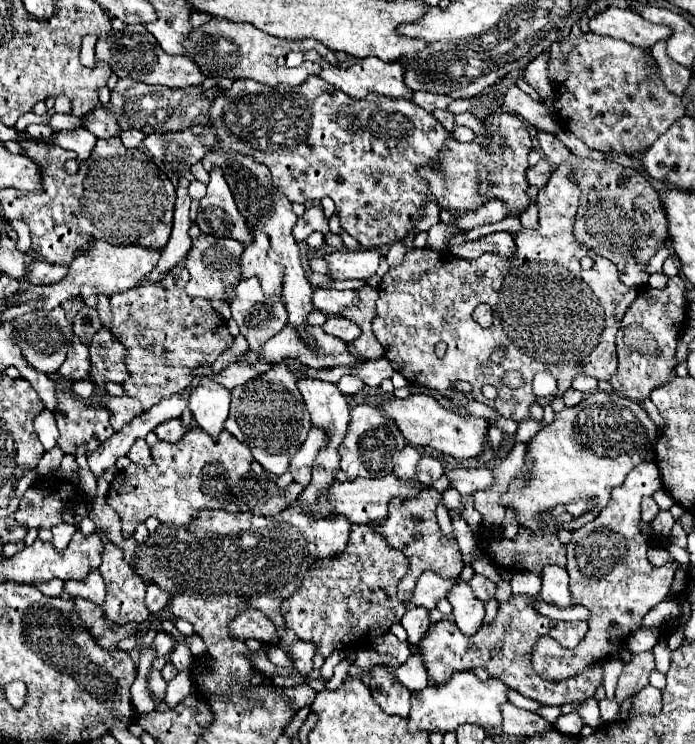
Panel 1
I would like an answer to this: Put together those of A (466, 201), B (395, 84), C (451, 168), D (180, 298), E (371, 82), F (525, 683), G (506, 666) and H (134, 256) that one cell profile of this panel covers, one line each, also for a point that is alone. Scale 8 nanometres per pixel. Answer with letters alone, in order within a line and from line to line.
A C
B E
D
F G
H

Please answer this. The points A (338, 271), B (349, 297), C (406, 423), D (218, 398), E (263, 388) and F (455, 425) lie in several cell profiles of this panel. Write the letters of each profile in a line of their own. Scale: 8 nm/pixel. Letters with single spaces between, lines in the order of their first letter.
A
B
C F
D
E

